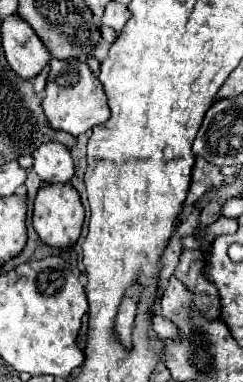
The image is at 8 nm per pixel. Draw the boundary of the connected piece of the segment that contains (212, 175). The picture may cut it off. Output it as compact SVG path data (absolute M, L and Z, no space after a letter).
M197 158L193 166L193 180L191 180L191 188L189 188L185 206L199 202L207 190L211 190L213 186L221 186L223 182L225 178L221 176L217 166L211 166L205 158Z

